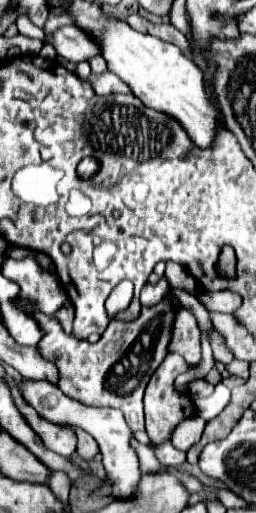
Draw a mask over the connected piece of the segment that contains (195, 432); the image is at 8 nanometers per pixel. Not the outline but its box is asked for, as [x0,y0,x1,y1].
[171,416,207,452]

